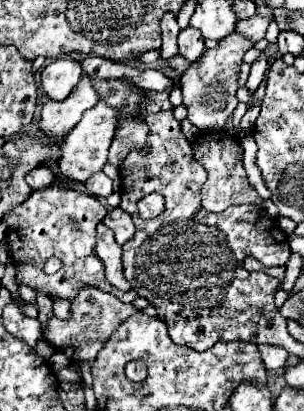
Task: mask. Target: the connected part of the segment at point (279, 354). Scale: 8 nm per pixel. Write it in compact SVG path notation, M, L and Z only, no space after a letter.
M260 345L260 355L262 355L262 361L266 365L266 369L282 369L286 365L286 359L288 359L288 353L280 347L270 347L270 345Z

